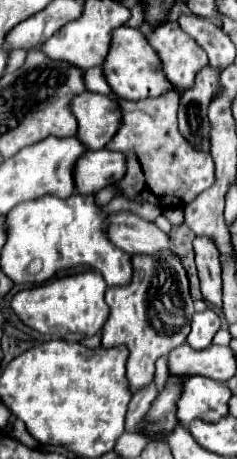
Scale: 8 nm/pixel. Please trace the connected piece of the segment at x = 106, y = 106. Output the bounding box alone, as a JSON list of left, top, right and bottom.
[69,91,121,149]

